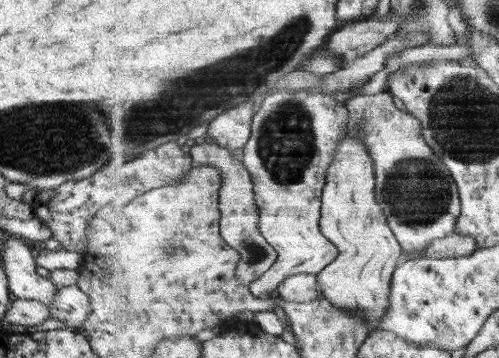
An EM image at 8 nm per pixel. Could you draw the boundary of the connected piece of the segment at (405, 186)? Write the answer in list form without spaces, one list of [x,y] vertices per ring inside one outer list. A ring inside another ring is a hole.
[[[388,91],[358,96],[350,102],[349,114],[350,132],[361,135],[374,159],[377,201],[405,254],[416,258],[425,254],[436,240],[454,235],[463,210],[459,186],[452,171],[427,143],[419,120],[398,110]]]

